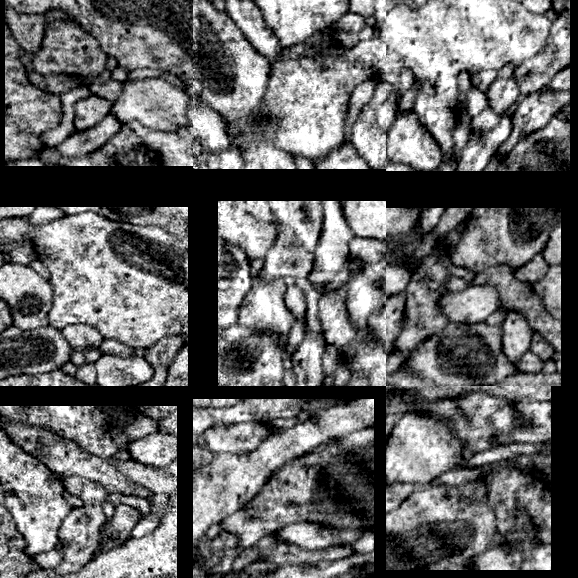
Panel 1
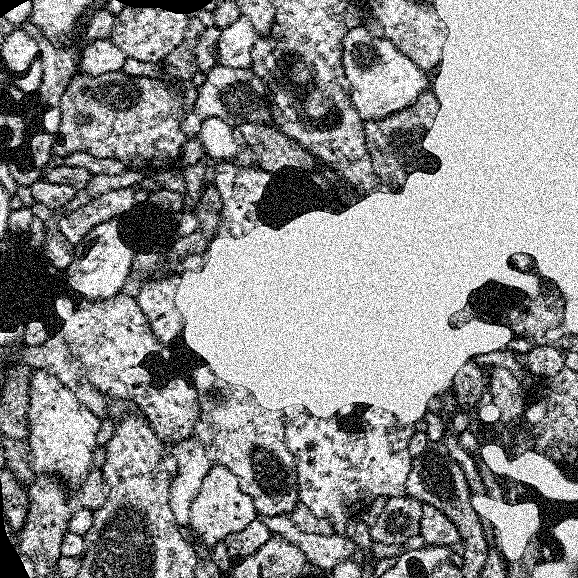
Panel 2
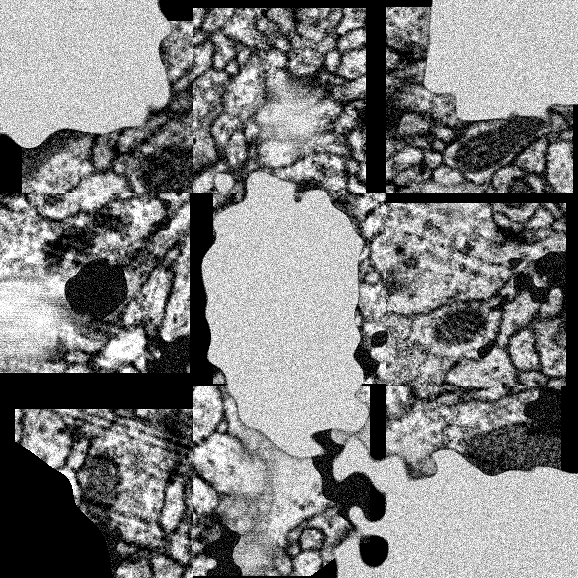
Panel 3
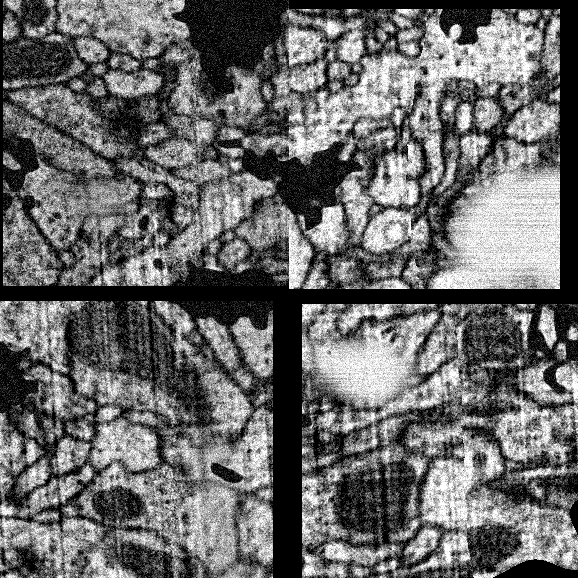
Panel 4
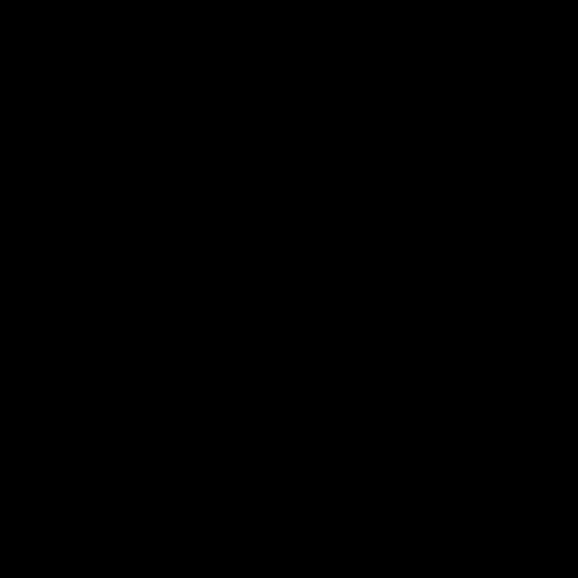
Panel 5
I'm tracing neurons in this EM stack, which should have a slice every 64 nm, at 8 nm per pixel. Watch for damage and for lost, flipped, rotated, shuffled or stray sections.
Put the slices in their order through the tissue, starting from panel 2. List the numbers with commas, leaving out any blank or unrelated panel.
2, 3, 4, 1

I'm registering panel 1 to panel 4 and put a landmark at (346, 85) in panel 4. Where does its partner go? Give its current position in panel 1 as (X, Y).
(365, 37)

